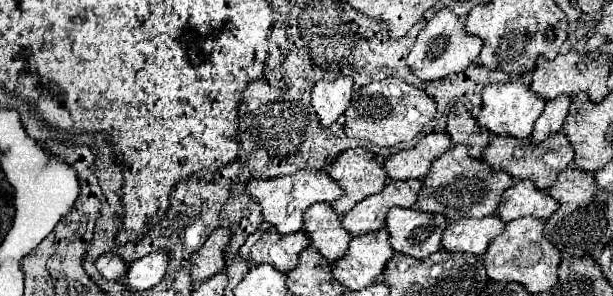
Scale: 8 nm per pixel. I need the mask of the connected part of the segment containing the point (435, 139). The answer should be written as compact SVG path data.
M428 133L422 137L412 149L398 151L384 161L384 171L388 179L422 179L426 171L430 171L430 163L450 149L450 137L444 133Z

